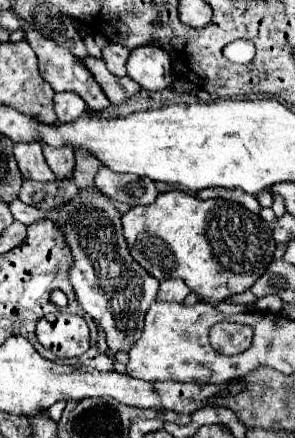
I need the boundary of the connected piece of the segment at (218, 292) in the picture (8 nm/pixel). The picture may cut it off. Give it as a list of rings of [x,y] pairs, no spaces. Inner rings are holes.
[[[182,190],[162,192],[148,206],[132,206],[122,214],[124,236],[134,260],[158,280],[162,278],[182,278],[188,288],[202,296],[204,302],[218,304],[232,294],[240,294],[254,284],[258,276],[272,262],[272,254],[276,250],[272,230],[262,226],[262,218],[240,204],[228,200],[198,200]]]

